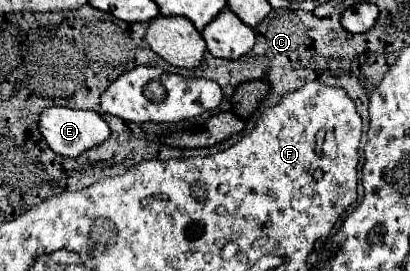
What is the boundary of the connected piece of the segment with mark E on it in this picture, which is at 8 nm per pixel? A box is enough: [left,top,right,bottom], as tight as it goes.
[40,107,110,157]

